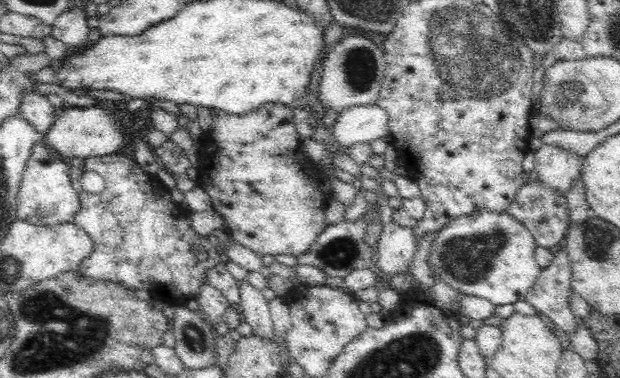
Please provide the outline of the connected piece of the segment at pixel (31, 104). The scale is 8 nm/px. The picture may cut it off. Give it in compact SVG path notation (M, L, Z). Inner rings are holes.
M34 91L22 96L19 113L24 116L24 119L28 119L30 123L33 123L36 131L44 134L54 123L59 110L50 104L46 96Z

